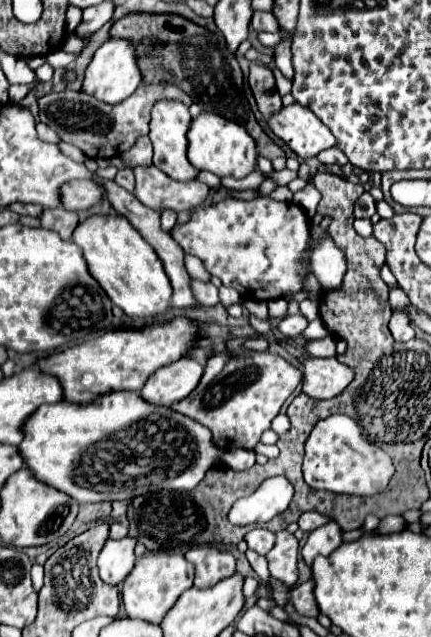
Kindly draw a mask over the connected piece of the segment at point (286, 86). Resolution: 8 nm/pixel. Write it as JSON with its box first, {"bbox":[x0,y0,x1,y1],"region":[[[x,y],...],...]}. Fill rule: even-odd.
{"bbox":[272,68,292,97],"region":[[[274,68],[272,72],[275,74],[276,90],[278,90],[280,96],[283,97],[290,93],[292,89],[292,81],[288,80],[286,77],[283,77],[278,68]]]}

